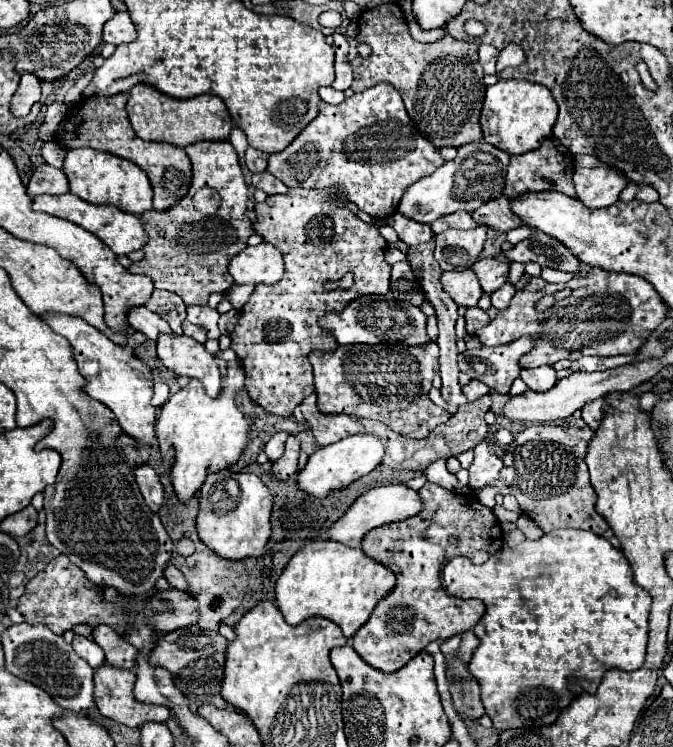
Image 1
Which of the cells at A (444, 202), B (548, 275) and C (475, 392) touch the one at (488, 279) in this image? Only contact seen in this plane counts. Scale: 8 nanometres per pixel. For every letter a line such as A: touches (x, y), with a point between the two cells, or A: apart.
A: apart
B: apart
C: apart

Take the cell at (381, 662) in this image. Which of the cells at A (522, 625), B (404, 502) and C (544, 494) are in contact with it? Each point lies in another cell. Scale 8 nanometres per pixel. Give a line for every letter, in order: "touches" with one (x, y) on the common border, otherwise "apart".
A: touches (470, 598)
B: touches (395, 521)
C: touches (480, 502)

